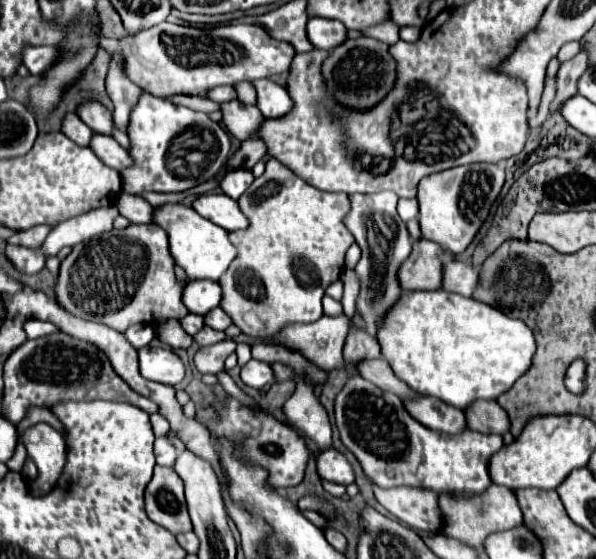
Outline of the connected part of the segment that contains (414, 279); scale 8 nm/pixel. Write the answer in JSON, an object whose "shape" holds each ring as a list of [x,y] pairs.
{"shape":[[[416,240],[412,254],[400,266],[400,286],[404,290],[442,288],[442,248],[430,240]]]}

